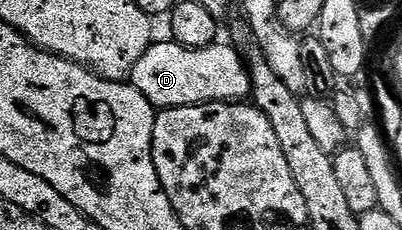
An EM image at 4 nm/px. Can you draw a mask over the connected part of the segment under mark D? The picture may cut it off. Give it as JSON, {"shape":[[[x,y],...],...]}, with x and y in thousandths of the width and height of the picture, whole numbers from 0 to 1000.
{"shape":[[[378,183],[341,252],[321,357],[383,470],[448,470],[473,452],[604,443],[624,413],[624,322],[617,283],[557,183],[515,209],[453,209],[433,183]]]}

